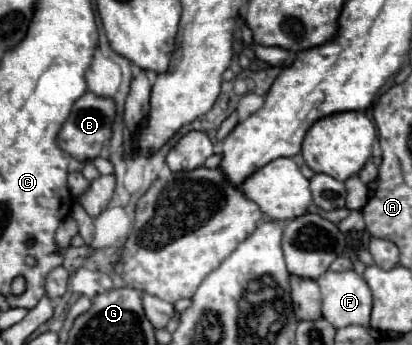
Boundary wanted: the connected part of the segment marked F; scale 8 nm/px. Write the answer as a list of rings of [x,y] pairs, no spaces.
[[[353,270],[345,272],[325,272],[317,280],[321,288],[321,314],[335,328],[343,328],[349,324],[369,326],[371,316],[371,290],[367,282],[355,274]]]

